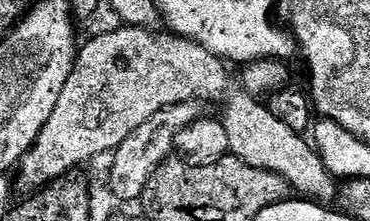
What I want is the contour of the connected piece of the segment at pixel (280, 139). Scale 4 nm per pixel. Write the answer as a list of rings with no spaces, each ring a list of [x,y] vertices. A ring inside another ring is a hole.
[[[126,24],[118,27],[120,30],[107,30],[96,38],[91,38],[87,43],[78,47],[75,56],[75,67],[61,88],[61,96],[57,100],[57,108],[53,108],[53,116],[45,120],[45,128],[37,136],[35,143],[29,148],[27,155],[17,167],[19,182],[27,192],[38,192],[48,182],[56,182],[61,176],[72,173],[82,162],[95,158],[98,154],[110,155],[119,149],[131,133],[149,116],[157,116],[165,108],[173,104],[196,101],[200,104],[206,102],[223,102],[223,115],[221,121],[225,133],[229,135],[229,151],[234,157],[245,160],[253,168],[261,168],[269,172],[277,172],[290,183],[292,189],[301,196],[320,203],[330,203],[330,198],[337,194],[337,179],[325,168],[323,157],[318,149],[304,135],[293,132],[293,128],[281,124],[277,116],[266,105],[263,106],[258,97],[247,93],[246,90],[231,83],[231,74],[228,63],[219,58],[209,48],[197,44],[188,38],[180,38],[174,32],[158,34],[158,29],[145,26],[129,26]]]

